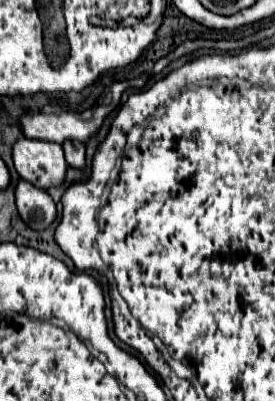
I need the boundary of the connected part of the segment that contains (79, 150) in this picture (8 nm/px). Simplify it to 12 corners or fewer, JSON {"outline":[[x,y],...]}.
{"outline":[[65,140],[65,160],[73,168],[85,166],[85,144]]}

